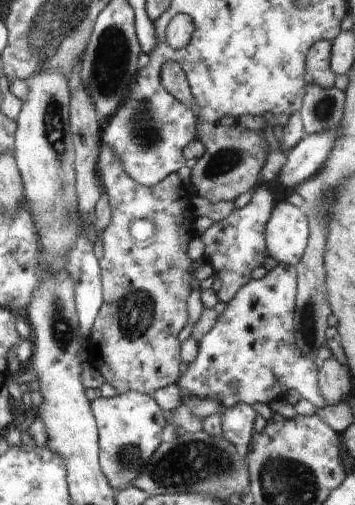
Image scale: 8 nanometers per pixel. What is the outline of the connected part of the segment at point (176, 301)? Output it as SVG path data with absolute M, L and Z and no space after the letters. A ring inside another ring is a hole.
M107 145L101 147L97 164L101 184L112 207L112 216L99 237L103 245L103 257L98 261L103 305L88 335L88 362L118 394L133 390L152 396L159 388L177 384L181 377L182 360L177 336L187 323L187 298L195 285L192 272L194 261L187 255L187 245L191 239L199 236L193 227L197 213L190 202L191 193L184 190L177 172L170 173L163 181L148 188L128 175L122 163L113 155L112 149L107 149ZM137 219L145 219L153 225L153 233L145 242L131 234L131 225Z

